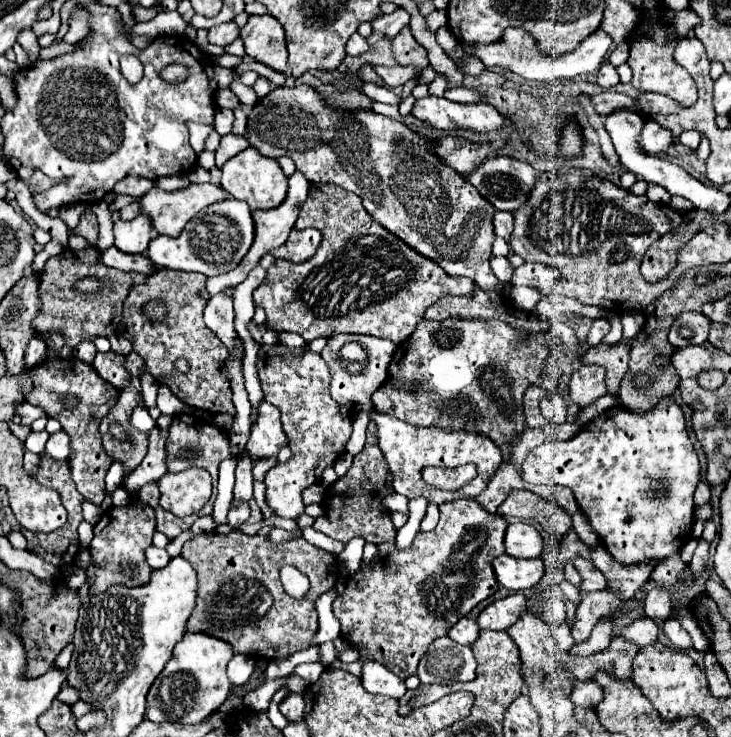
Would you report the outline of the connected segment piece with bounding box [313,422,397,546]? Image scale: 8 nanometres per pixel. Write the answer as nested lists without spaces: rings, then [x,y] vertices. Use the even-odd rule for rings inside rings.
[[[369,422],[365,448],[353,458],[347,474],[325,492],[325,514],[315,518],[313,528],[343,544],[347,544],[355,536],[361,536],[365,542],[373,542],[377,546],[383,542],[391,542],[395,540],[397,528],[391,522],[391,510],[387,510],[381,500],[393,492],[395,490],[391,486],[391,472],[387,470],[387,460],[379,450],[379,442],[375,442],[375,424]]]

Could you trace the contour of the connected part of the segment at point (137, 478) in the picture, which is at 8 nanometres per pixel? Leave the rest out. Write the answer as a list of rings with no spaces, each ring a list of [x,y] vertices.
[[[155,426],[149,432],[149,450],[143,462],[123,478],[123,488],[131,494],[135,494],[143,484],[159,480],[167,472],[167,454],[165,454],[165,442],[167,442],[167,430],[161,430]]]

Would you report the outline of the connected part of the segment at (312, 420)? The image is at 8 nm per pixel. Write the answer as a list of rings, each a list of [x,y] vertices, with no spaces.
[[[273,344],[273,346],[261,346],[259,348],[259,358],[257,358],[257,374],[261,380],[261,390],[265,394],[265,400],[281,410],[281,422],[283,430],[289,438],[289,448],[293,452],[291,460],[273,466],[267,476],[265,476],[265,486],[267,486],[267,502],[269,506],[281,516],[281,518],[299,518],[305,512],[303,504],[303,490],[309,488],[311,484],[321,482],[321,472],[327,466],[333,466],[337,458],[345,452],[345,444],[351,436],[351,412],[343,410],[329,394],[329,370],[327,364],[323,362],[319,352],[311,352],[309,346],[301,348],[287,348],[283,344]]]

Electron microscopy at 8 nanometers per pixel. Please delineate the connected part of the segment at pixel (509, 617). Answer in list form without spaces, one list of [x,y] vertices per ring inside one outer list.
[[[511,594],[489,604],[477,618],[481,630],[507,630],[521,612],[527,610],[527,598],[523,594]]]

